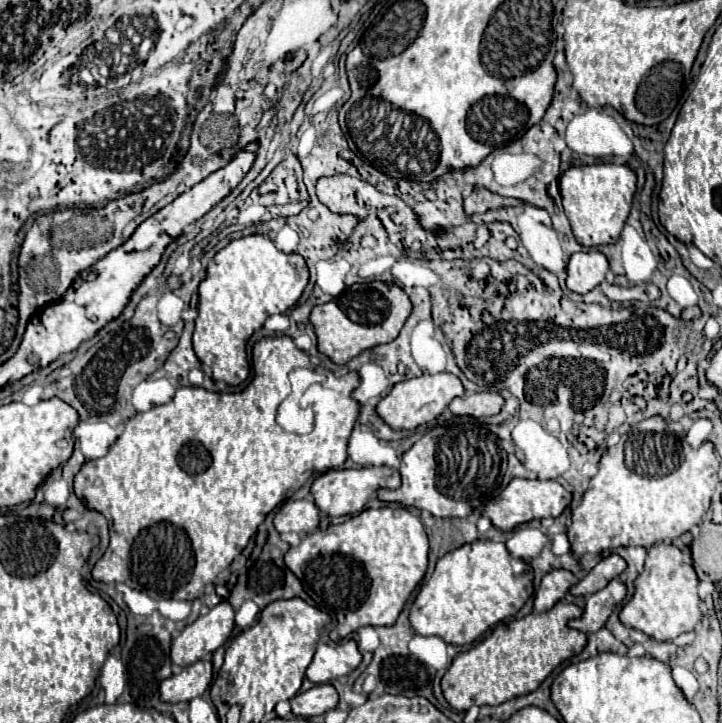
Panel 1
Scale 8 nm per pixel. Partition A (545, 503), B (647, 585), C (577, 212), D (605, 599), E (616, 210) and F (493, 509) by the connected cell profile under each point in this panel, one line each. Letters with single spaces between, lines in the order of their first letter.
A F
B
C E
D

